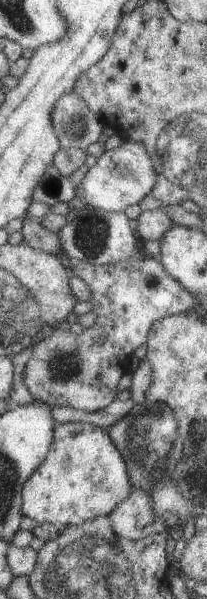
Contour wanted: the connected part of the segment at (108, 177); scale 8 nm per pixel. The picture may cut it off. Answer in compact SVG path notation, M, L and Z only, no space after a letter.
M124 141L121 146L105 151L97 158L96 165L89 168L82 183L75 187L78 202L108 212L124 211L127 206L138 204L157 183L157 170L151 156L152 154L147 152L143 144L132 141Z

